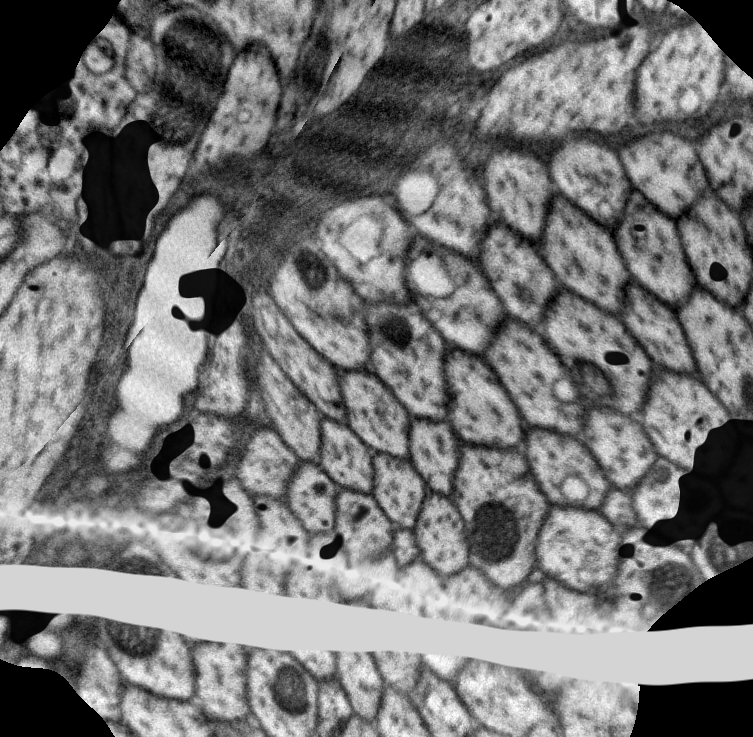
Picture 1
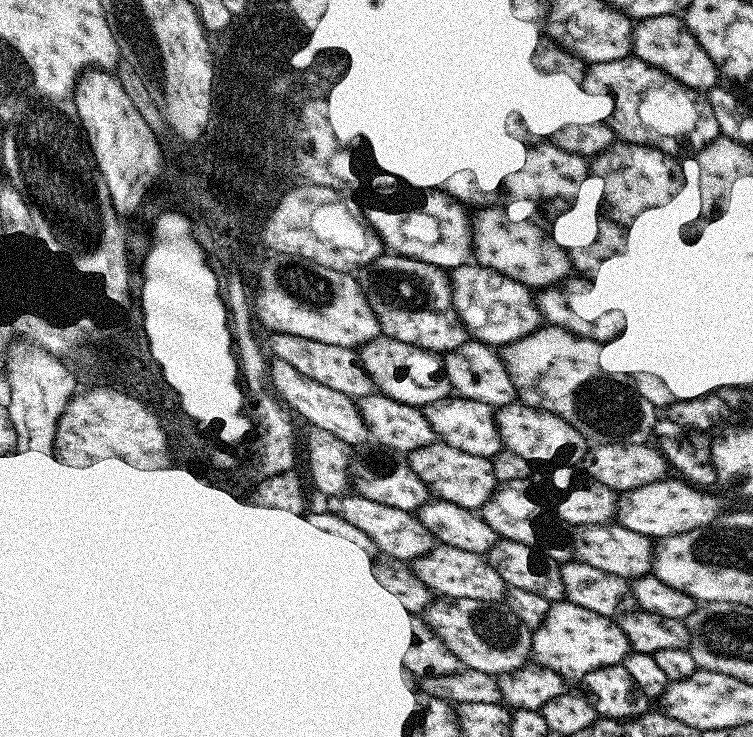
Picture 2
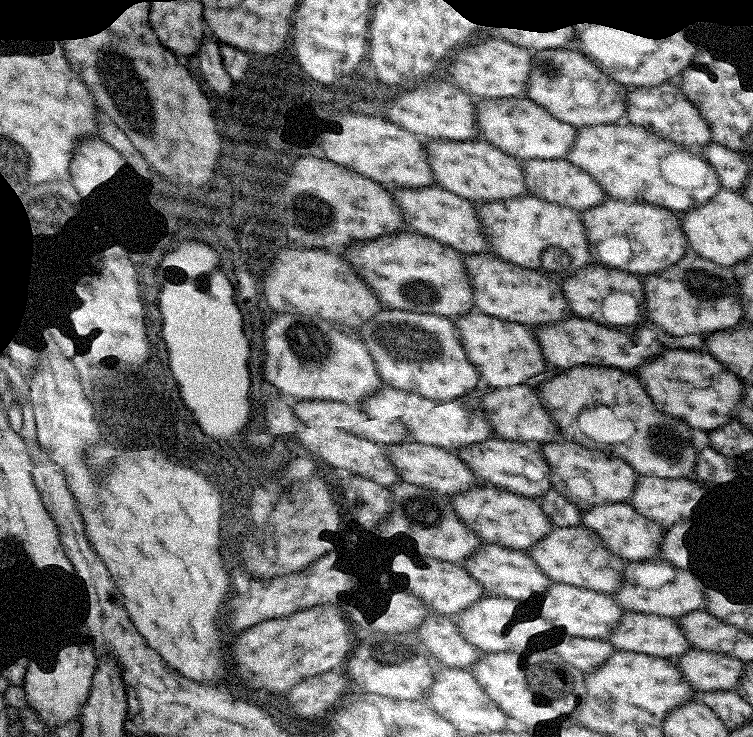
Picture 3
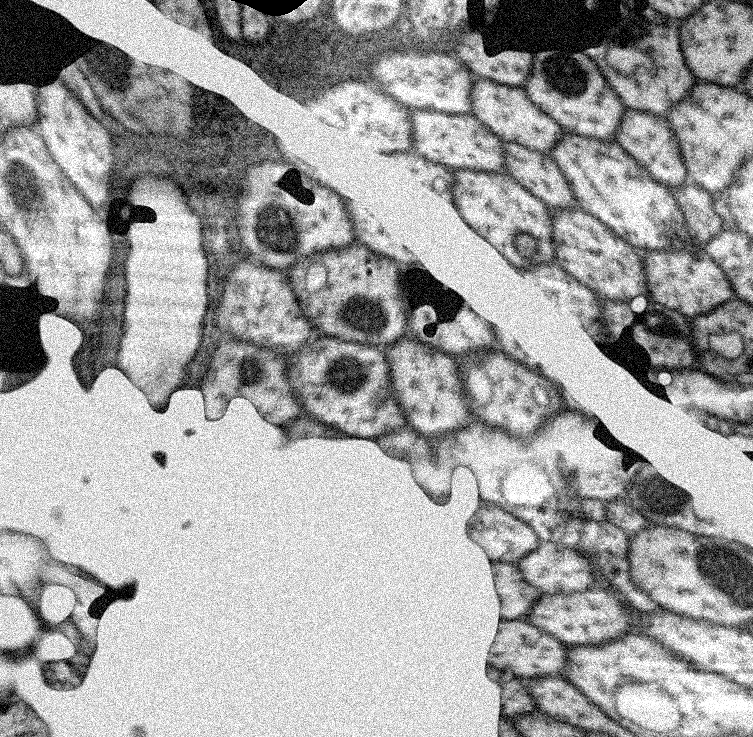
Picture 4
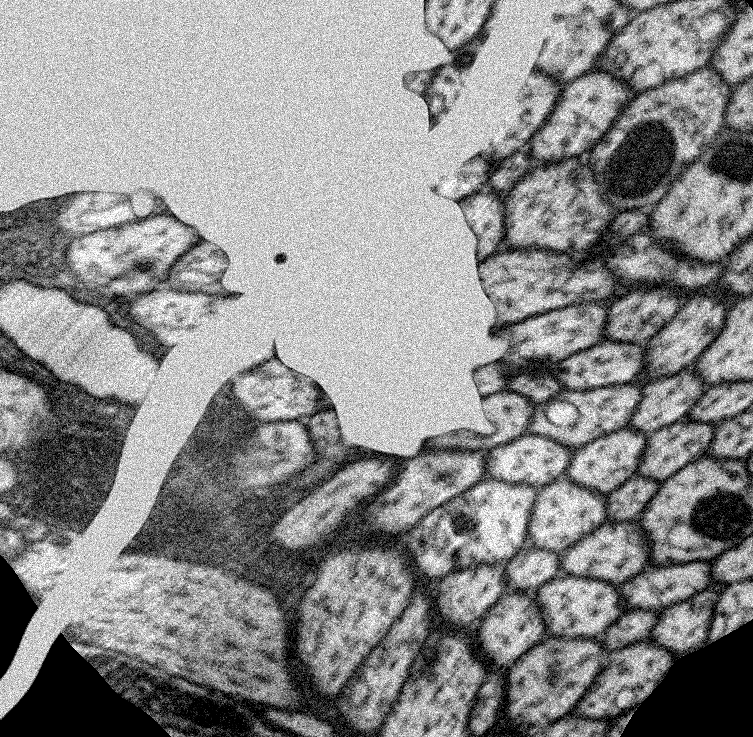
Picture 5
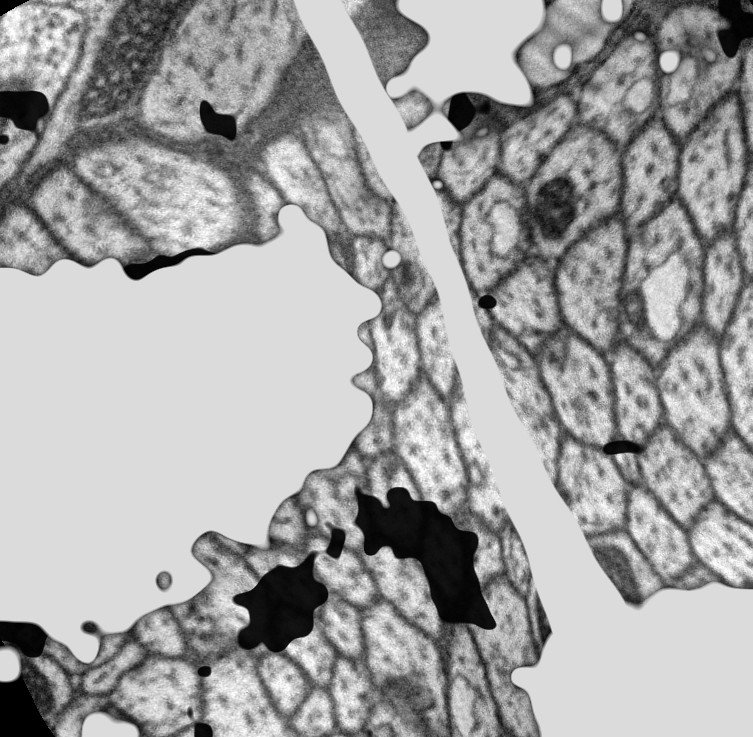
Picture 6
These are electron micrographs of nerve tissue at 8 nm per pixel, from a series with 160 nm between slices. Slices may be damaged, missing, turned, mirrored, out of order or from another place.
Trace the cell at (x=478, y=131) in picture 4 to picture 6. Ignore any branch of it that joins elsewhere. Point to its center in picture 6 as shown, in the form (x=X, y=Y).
(x=713, y=160)

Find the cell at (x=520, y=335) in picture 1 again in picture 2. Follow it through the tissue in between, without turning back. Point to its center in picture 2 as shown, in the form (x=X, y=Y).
(x=526, y=253)

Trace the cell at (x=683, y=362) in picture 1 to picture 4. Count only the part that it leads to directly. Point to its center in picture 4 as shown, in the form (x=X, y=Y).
(x=539, y=174)

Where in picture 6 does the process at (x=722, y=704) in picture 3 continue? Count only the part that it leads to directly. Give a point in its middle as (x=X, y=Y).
(x=314, y=718)

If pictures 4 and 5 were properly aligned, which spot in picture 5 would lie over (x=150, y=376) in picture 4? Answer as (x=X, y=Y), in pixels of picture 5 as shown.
(x=224, y=436)

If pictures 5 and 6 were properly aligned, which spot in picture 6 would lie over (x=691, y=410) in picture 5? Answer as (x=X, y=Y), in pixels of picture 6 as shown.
(x=353, y=619)

